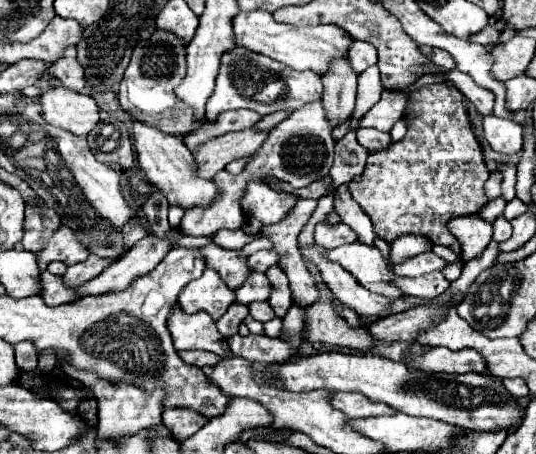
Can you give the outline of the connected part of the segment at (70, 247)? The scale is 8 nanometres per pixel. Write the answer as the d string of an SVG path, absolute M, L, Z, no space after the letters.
M61 225L47 241L47 247L41 253L37 253L37 263L39 269L45 271L51 261L63 261L65 265L75 265L79 261L85 261L89 255L91 255L89 249L85 249L85 245L77 241L75 233L69 227Z

